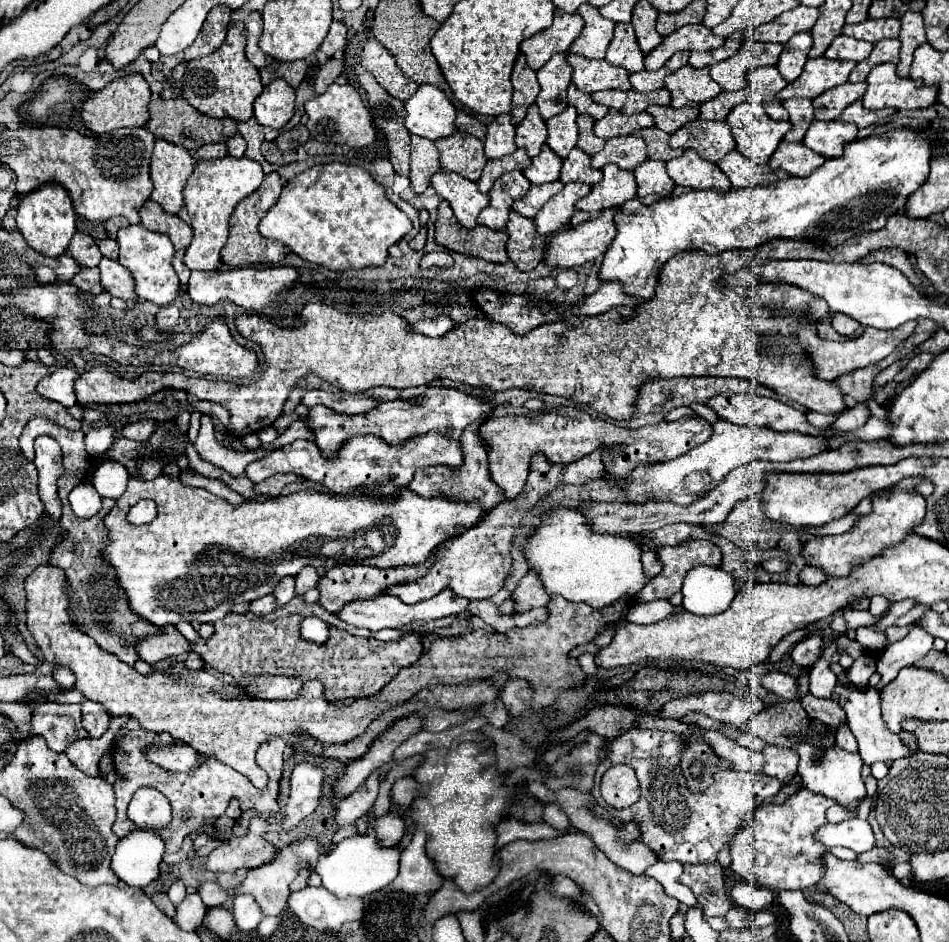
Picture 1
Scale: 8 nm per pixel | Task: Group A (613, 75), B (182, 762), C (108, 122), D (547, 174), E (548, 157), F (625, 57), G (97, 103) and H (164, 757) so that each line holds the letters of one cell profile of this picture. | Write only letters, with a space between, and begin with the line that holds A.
A
B H
C G
D E
F

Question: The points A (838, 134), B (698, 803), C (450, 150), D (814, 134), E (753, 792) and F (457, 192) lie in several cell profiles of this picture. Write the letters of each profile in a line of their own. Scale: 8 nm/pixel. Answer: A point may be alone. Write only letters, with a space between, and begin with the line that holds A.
A D
B E
C
F

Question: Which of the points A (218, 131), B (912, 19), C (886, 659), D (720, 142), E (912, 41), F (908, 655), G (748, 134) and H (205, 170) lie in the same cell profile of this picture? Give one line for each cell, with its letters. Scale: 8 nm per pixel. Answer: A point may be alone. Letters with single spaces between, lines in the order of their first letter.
A
B E
C F
D
G
H

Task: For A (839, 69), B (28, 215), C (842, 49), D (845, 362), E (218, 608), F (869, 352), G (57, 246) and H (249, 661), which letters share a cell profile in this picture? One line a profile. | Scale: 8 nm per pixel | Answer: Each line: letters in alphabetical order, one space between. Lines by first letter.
A
B G
C
D F
E
H

